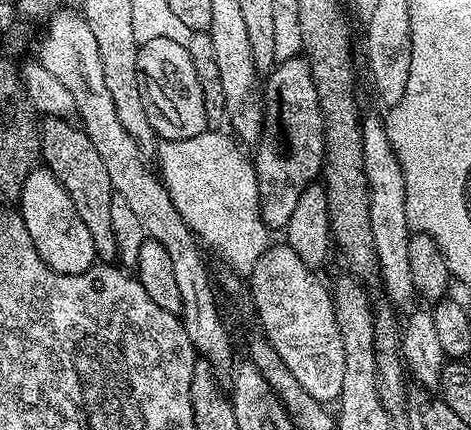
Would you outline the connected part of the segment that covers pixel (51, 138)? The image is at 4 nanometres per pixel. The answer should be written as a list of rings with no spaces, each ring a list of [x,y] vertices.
[[[64,117],[48,118],[41,127],[41,161],[44,168],[50,169],[55,179],[59,179],[79,219],[83,219],[87,231],[91,231],[98,258],[105,263],[116,262],[117,244],[115,231],[111,228],[111,199],[115,195],[111,175],[107,175],[103,158],[99,151],[95,151],[95,146],[80,124]]]

